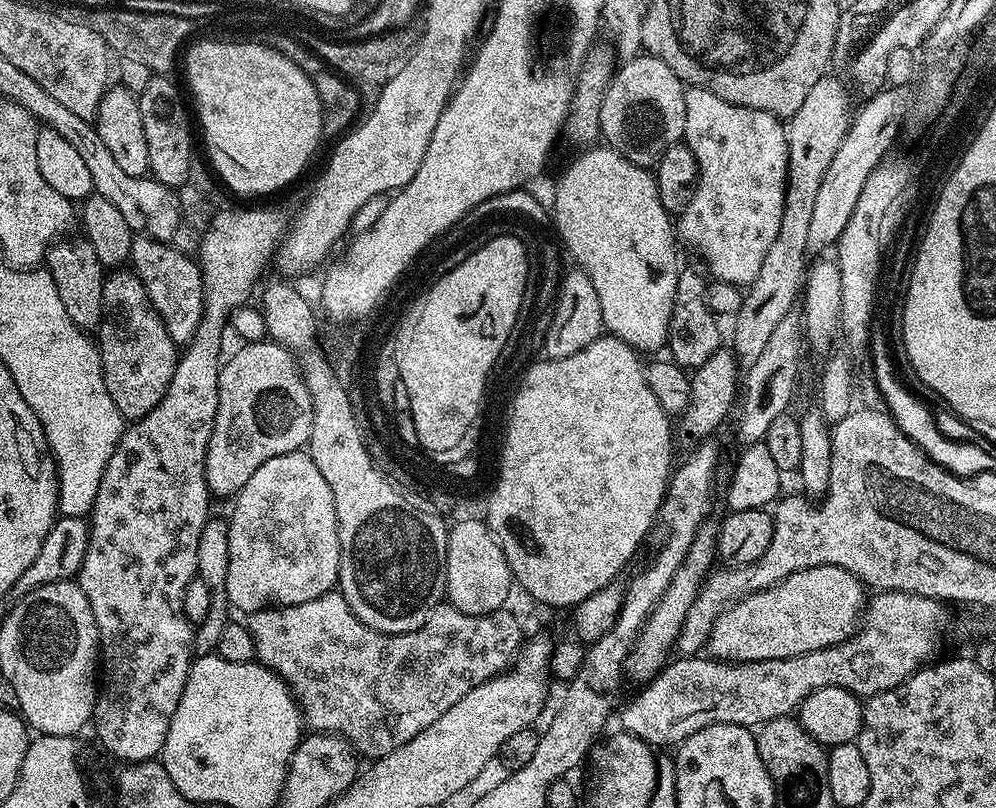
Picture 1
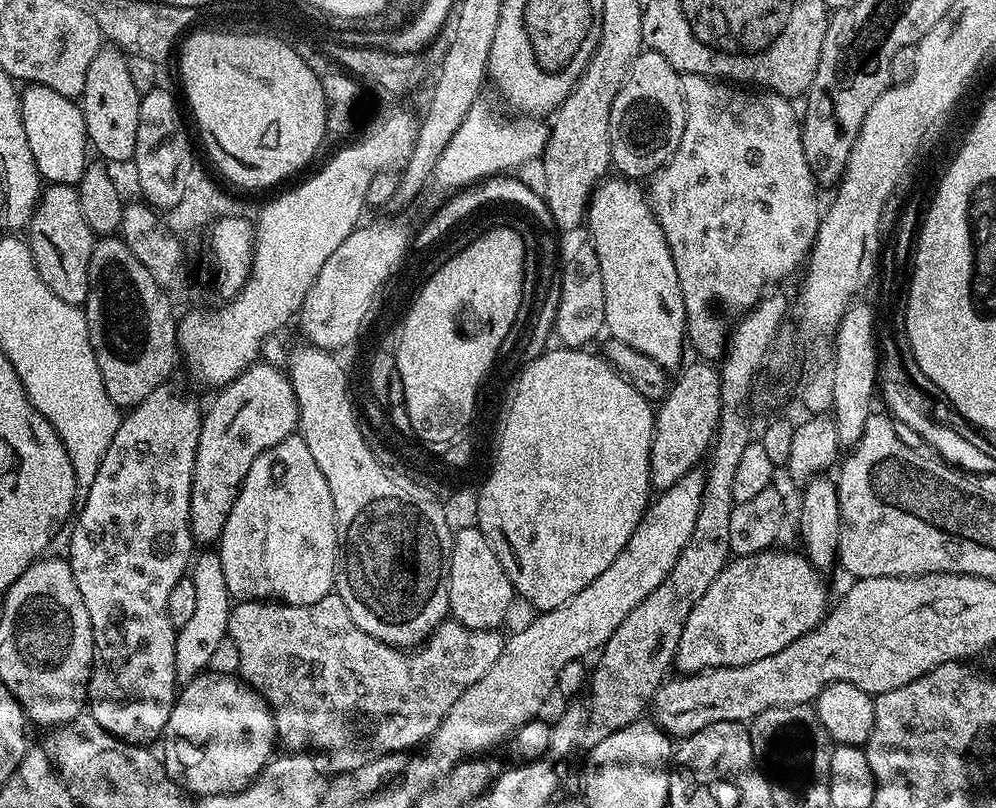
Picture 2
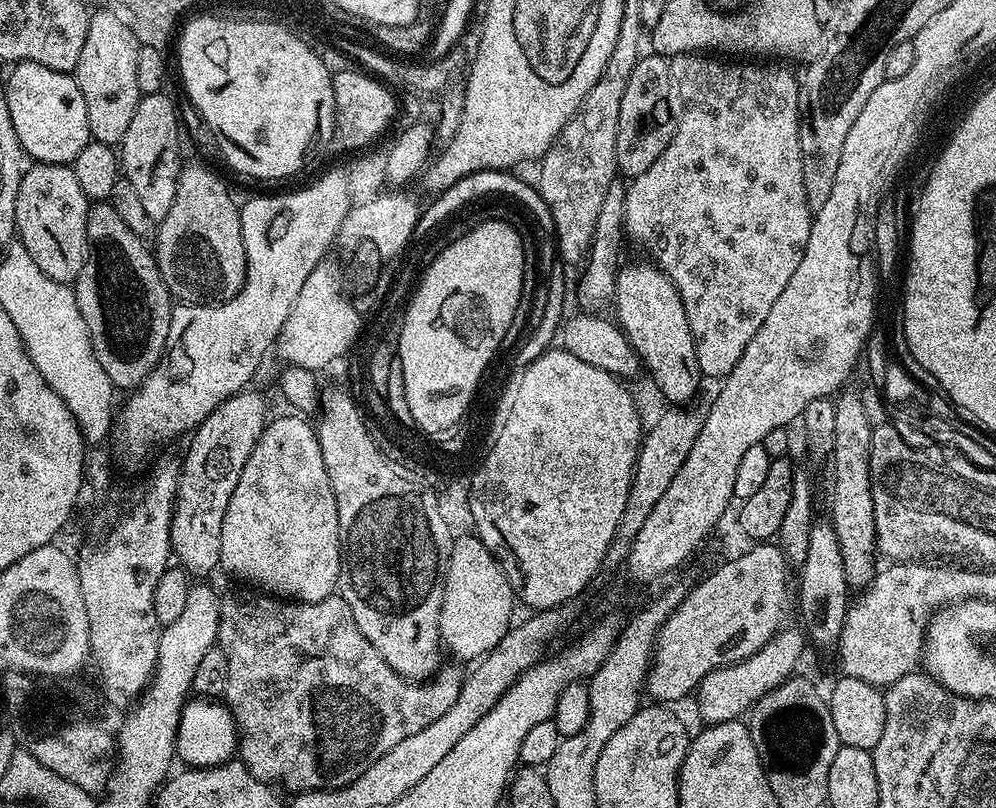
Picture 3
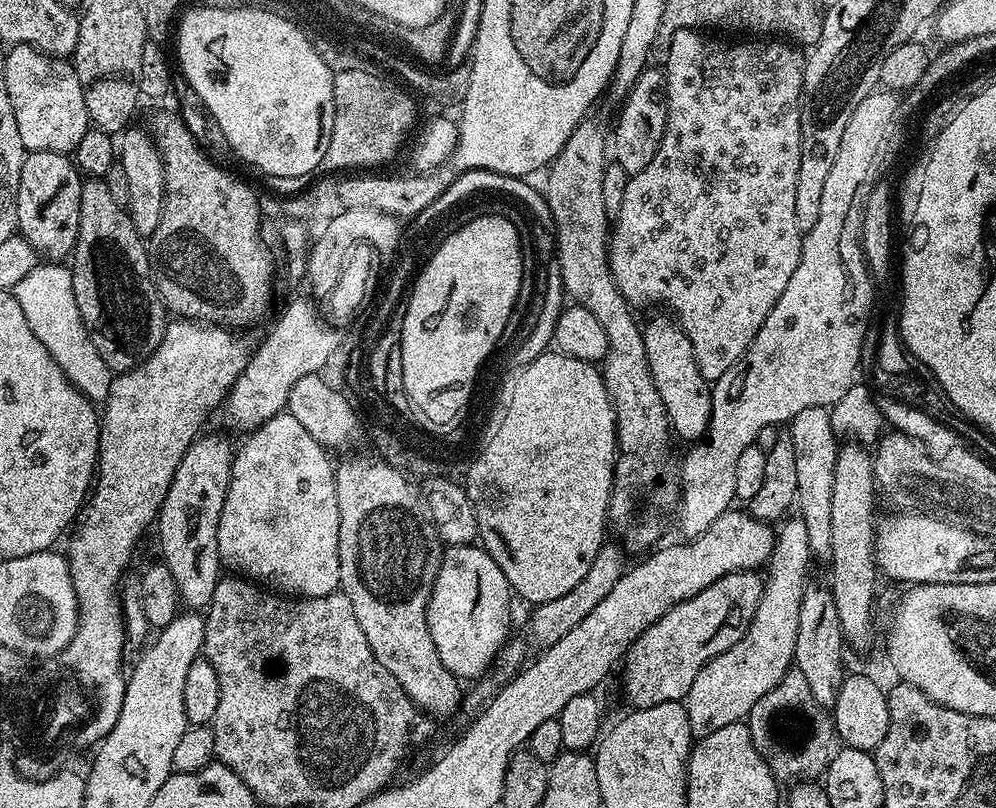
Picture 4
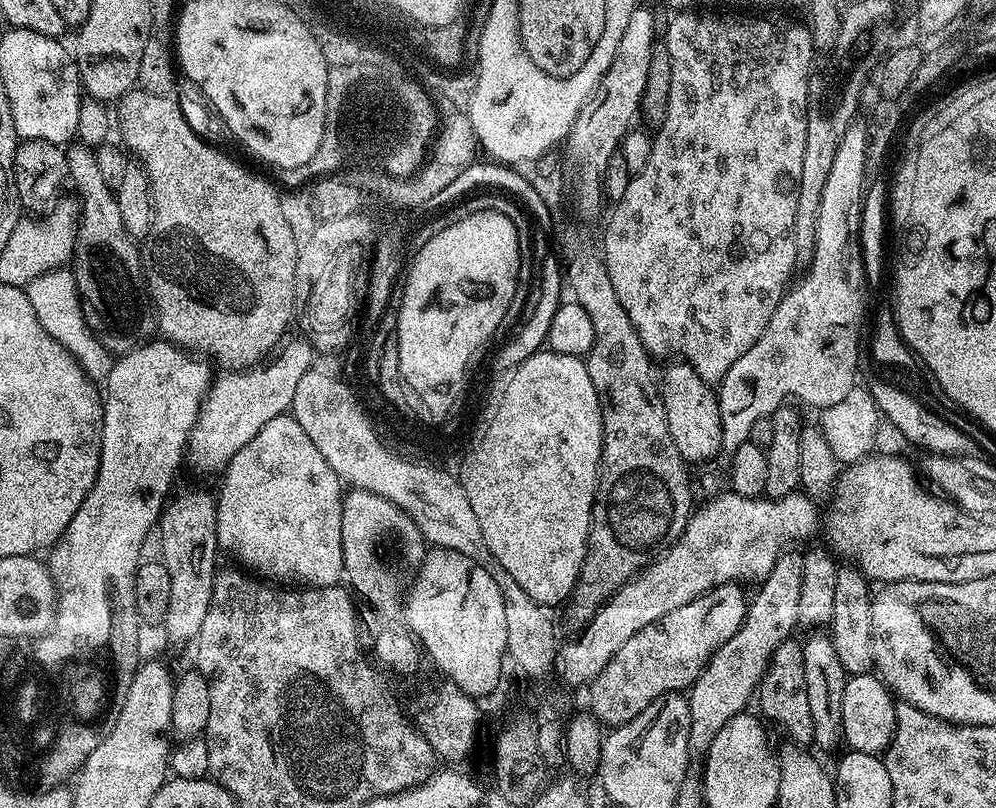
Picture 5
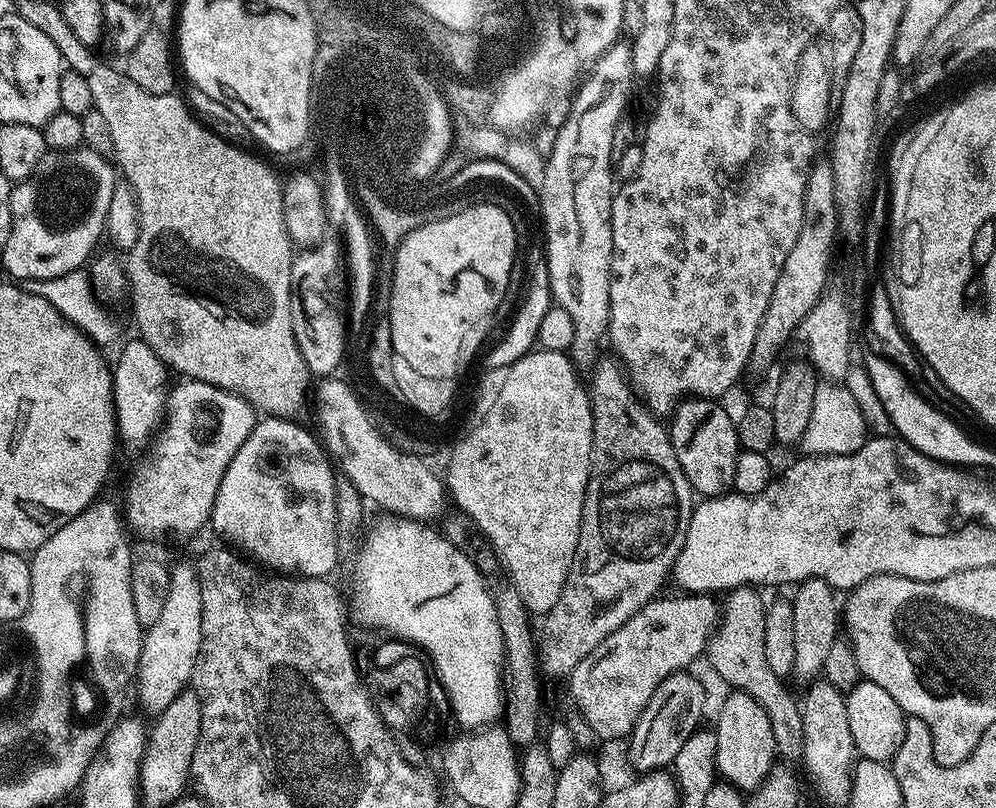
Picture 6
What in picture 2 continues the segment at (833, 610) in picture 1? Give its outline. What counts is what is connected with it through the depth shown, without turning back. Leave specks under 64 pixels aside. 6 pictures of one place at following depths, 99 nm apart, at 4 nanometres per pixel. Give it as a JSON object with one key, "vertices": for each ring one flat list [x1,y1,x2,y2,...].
{"vertices":[[769,550,737,556,729,559,728,565,720,571,718,578,710,582,706,594,690,610,686,626,682,626,682,638,678,638,678,648,674,668,677,673,706,672,710,668,733,668,770,658,778,650,786,650,790,642,805,636,820,625,828,615,828,588,820,581,821,573,808,561,807,556,796,552,776,552]]}

